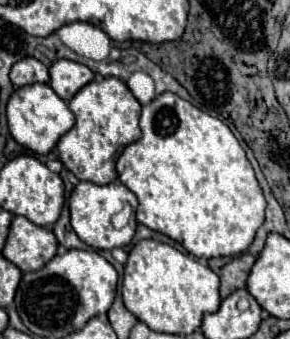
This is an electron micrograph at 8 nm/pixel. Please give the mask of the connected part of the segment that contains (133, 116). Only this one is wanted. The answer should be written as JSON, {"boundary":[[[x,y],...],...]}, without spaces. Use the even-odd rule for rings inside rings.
{"boundary":[[[104,77],[102,81],[92,81],[88,85],[84,85],[68,103],[70,111],[76,117],[76,125],[64,133],[56,145],[58,157],[62,161],[62,165],[72,171],[80,181],[92,181],[98,185],[106,185],[112,183],[116,179],[116,161],[120,157],[120,153],[124,151],[126,145],[134,143],[140,139],[140,103],[136,101],[136,97],[130,93],[130,89],[126,87],[124,81],[116,79],[116,77]]]}

